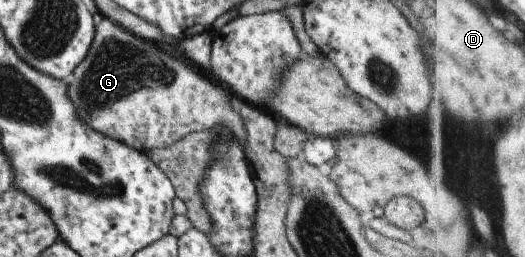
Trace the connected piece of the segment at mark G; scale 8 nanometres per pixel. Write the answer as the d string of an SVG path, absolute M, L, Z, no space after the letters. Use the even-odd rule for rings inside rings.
M106 17L96 19L95 34L84 59L72 70L68 79L67 94L75 107L76 115L92 129L138 151L160 150L185 135L212 129L216 124L226 126L234 133L243 149L244 126L239 115L230 107L230 93L216 86L188 61L178 59L160 47L153 39L144 39L126 31Z

